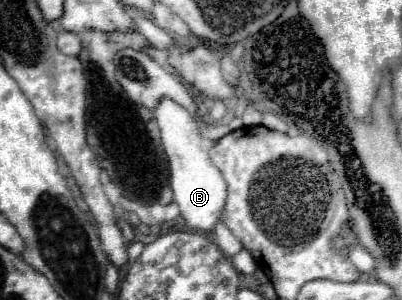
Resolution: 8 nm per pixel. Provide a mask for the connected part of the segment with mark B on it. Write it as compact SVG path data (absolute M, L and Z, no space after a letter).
M161 98L155 108L155 118L161 130L161 144L169 160L169 182L173 190L173 202L179 206L181 216L185 218L189 228L213 230L225 206L227 186L219 170L209 160L209 144L205 144L205 138L201 136L193 114L171 98Z

